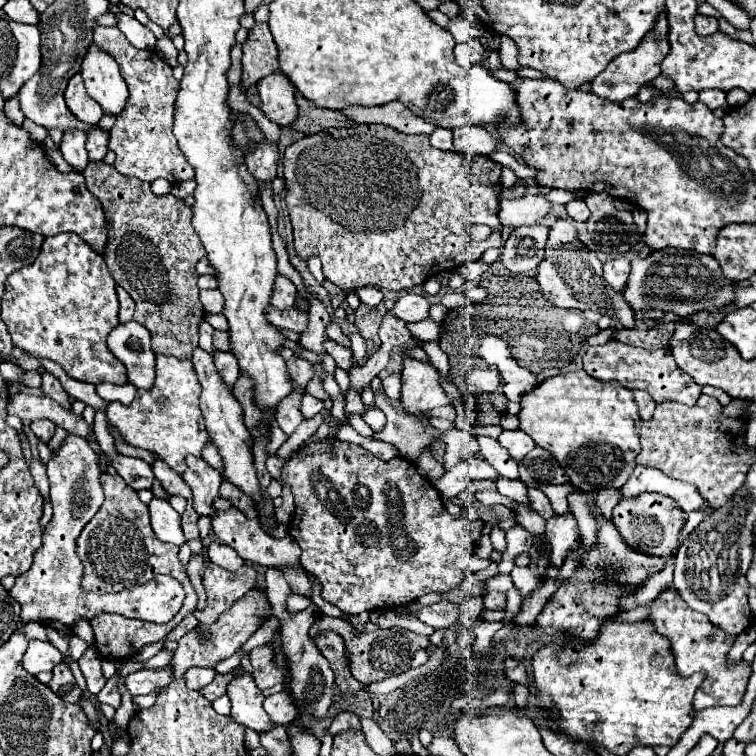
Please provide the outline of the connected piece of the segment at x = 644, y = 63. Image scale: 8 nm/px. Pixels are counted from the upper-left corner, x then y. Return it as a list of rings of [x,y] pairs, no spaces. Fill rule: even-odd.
[[[662,9],[662,13],[658,15],[654,27],[646,33],[646,37],[642,39],[642,43],[628,53],[622,53],[614,59],[614,63],[610,63],[606,67],[606,71],[602,71],[602,75],[598,75],[594,79],[594,83],[590,83],[590,89],[602,97],[602,99],[610,99],[610,101],[624,101],[630,97],[636,97],[636,93],[650,81],[654,81],[660,75],[660,63],[662,59],[668,55],[670,45],[668,45],[668,19],[666,19],[666,11]]]

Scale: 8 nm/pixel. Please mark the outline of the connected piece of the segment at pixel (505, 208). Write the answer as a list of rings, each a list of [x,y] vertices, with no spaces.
[[[524,195],[520,199],[500,199],[498,217],[502,225],[518,227],[522,223],[540,223],[552,209],[552,203],[542,195]]]

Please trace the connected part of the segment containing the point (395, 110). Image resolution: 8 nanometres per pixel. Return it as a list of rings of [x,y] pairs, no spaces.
[[[398,101],[388,103],[386,107],[346,107],[346,111],[342,113],[350,115],[352,119],[358,119],[358,123],[382,123],[402,133],[430,135],[436,129],[434,123],[428,123],[422,117],[414,115],[406,105]]]

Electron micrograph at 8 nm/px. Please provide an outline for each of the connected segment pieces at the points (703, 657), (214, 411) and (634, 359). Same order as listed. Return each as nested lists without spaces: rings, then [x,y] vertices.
[[[664,591],[652,603],[652,615],[648,621],[656,627],[656,631],[660,631],[672,643],[678,675],[688,677],[696,671],[706,673],[704,683],[700,685],[700,689],[694,695],[694,713],[698,713],[706,707],[740,705],[742,703],[752,669],[746,661],[738,661],[734,665],[728,665],[728,653],[730,653],[732,643],[734,643],[732,635],[726,635],[726,633],[722,633],[722,629],[712,627],[712,623],[706,619],[706,615],[686,607],[686,601],[682,601],[680,595],[674,591]]]
[[[200,347],[194,349],[192,355],[192,363],[198,375],[198,381],[202,385],[202,393],[200,393],[200,409],[204,415],[204,423],[206,423],[206,431],[212,439],[212,443],[216,445],[222,463],[224,463],[224,479],[230,481],[232,485],[236,485],[242,493],[246,493],[252,501],[256,511],[260,509],[262,499],[262,491],[260,491],[260,483],[256,479],[256,469],[254,469],[254,459],[252,459],[252,435],[250,431],[244,427],[244,419],[242,419],[242,407],[240,403],[234,399],[232,389],[226,387],[222,383],[222,377],[218,375],[216,367],[214,367],[214,357],[210,357],[210,353],[202,351]]]
[[[610,339],[604,345],[588,347],[584,355],[584,371],[598,381],[618,381],[626,389],[642,389],[650,393],[654,401],[680,401],[684,405],[696,405],[698,397],[702,395],[702,387],[698,387],[690,375],[686,375],[674,361],[670,349],[636,349],[626,343]]]

